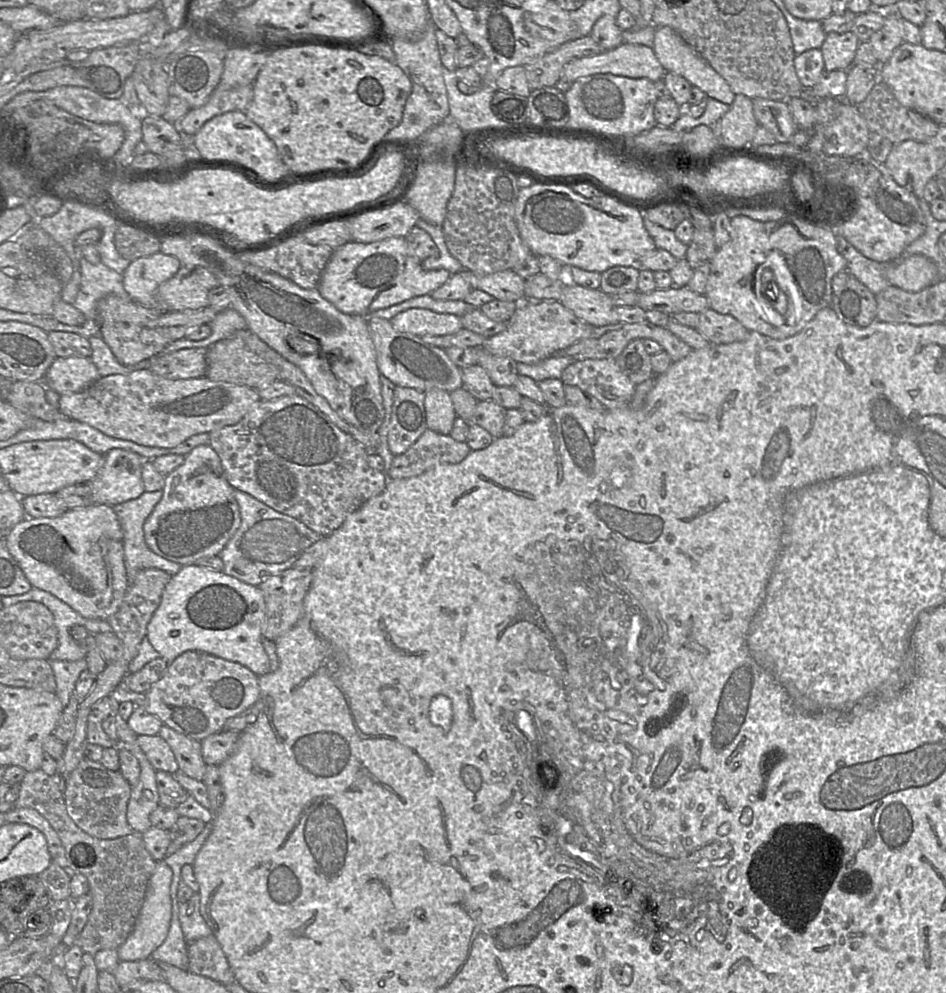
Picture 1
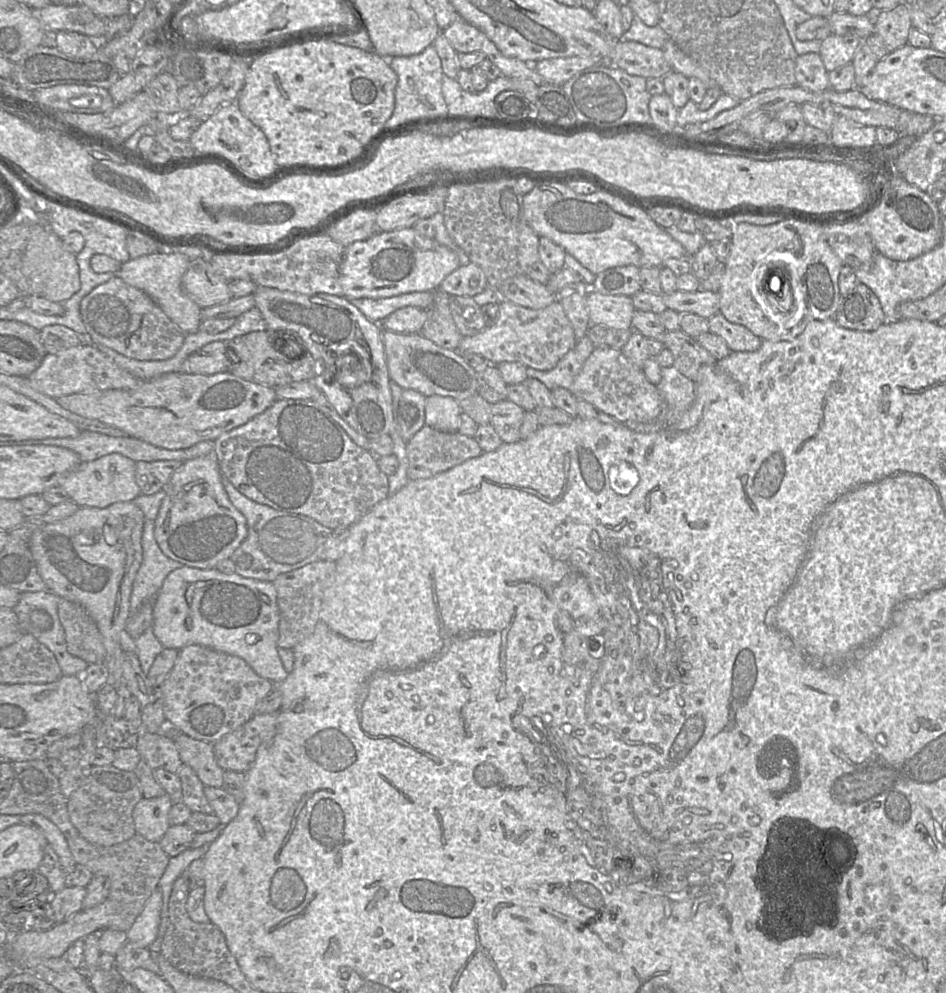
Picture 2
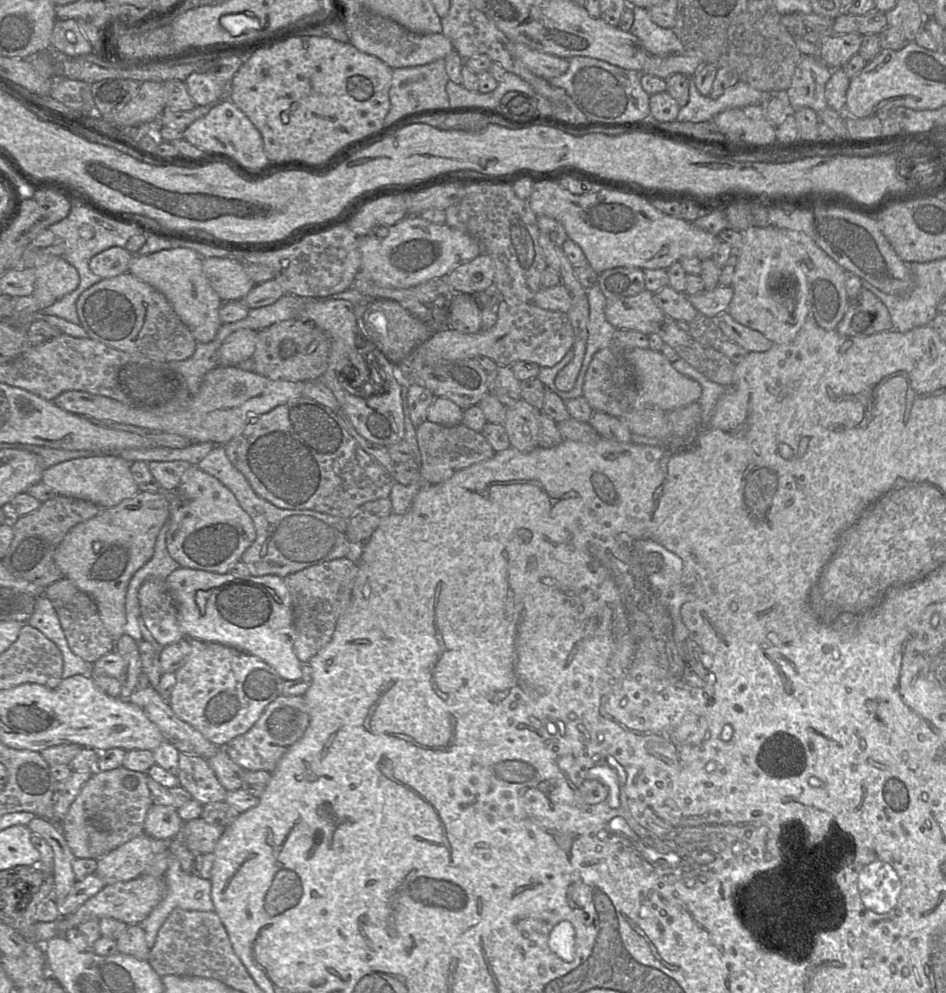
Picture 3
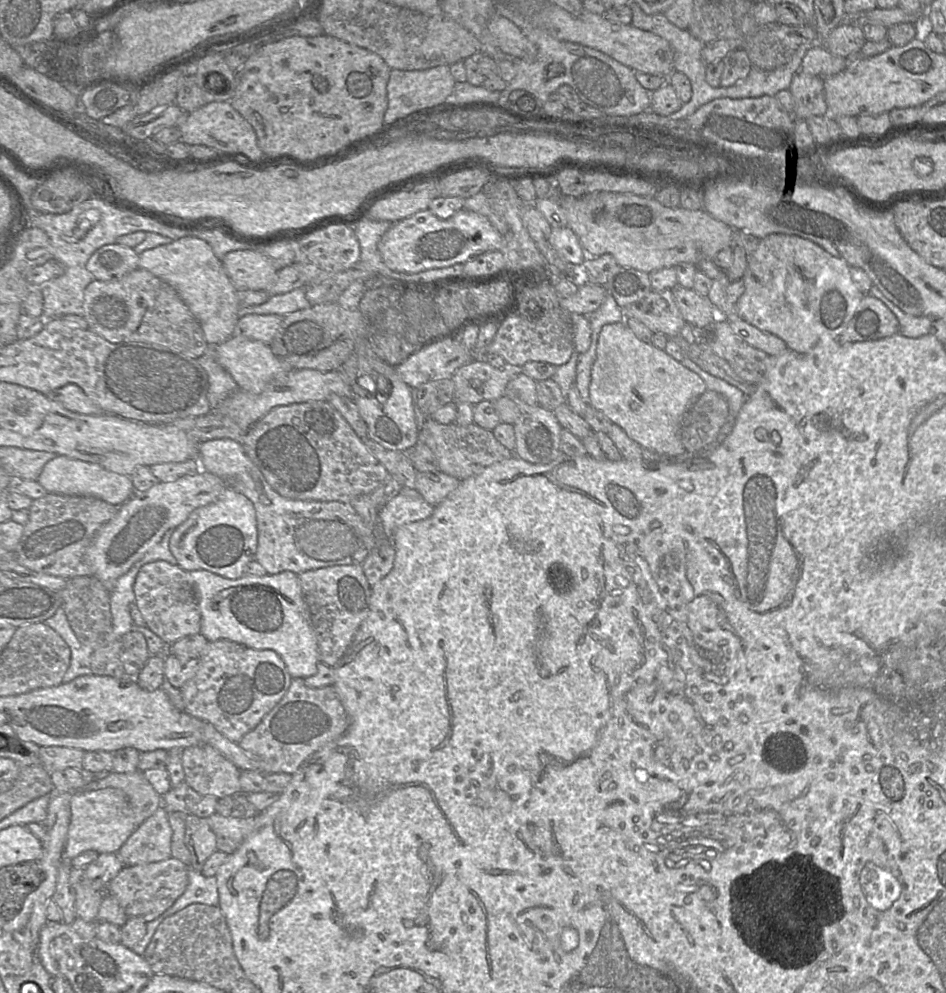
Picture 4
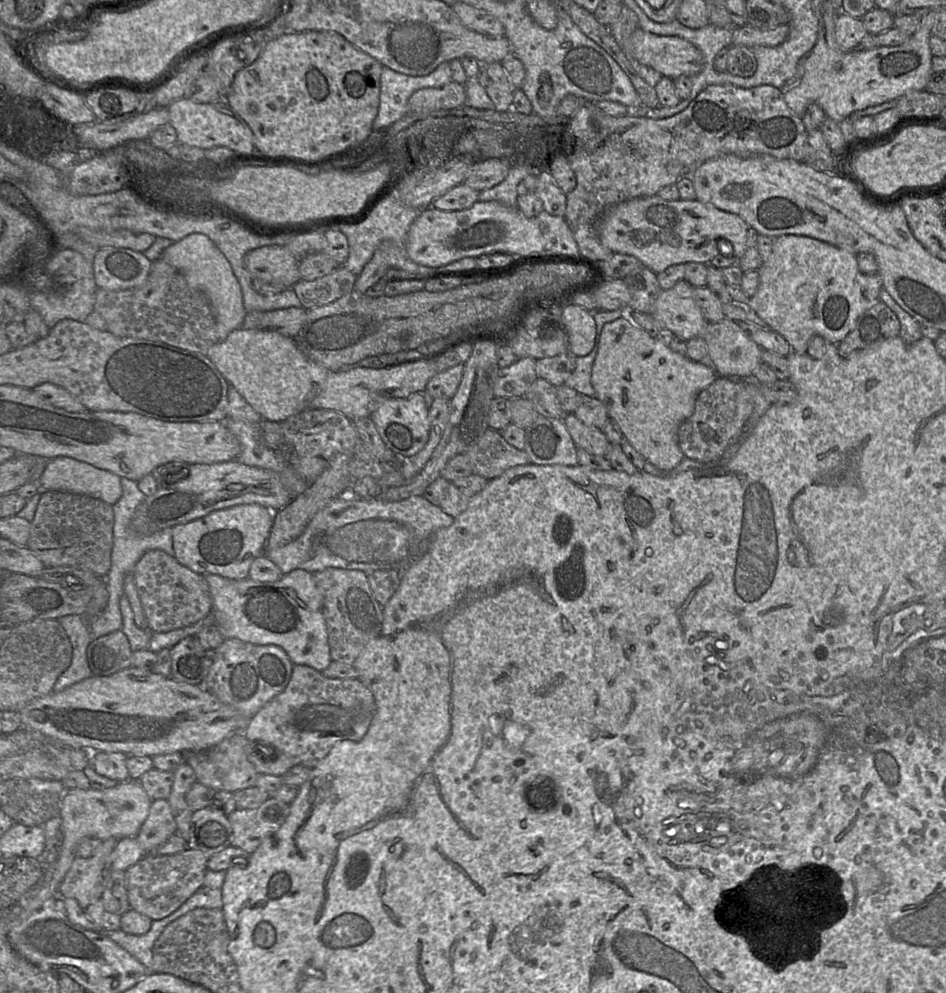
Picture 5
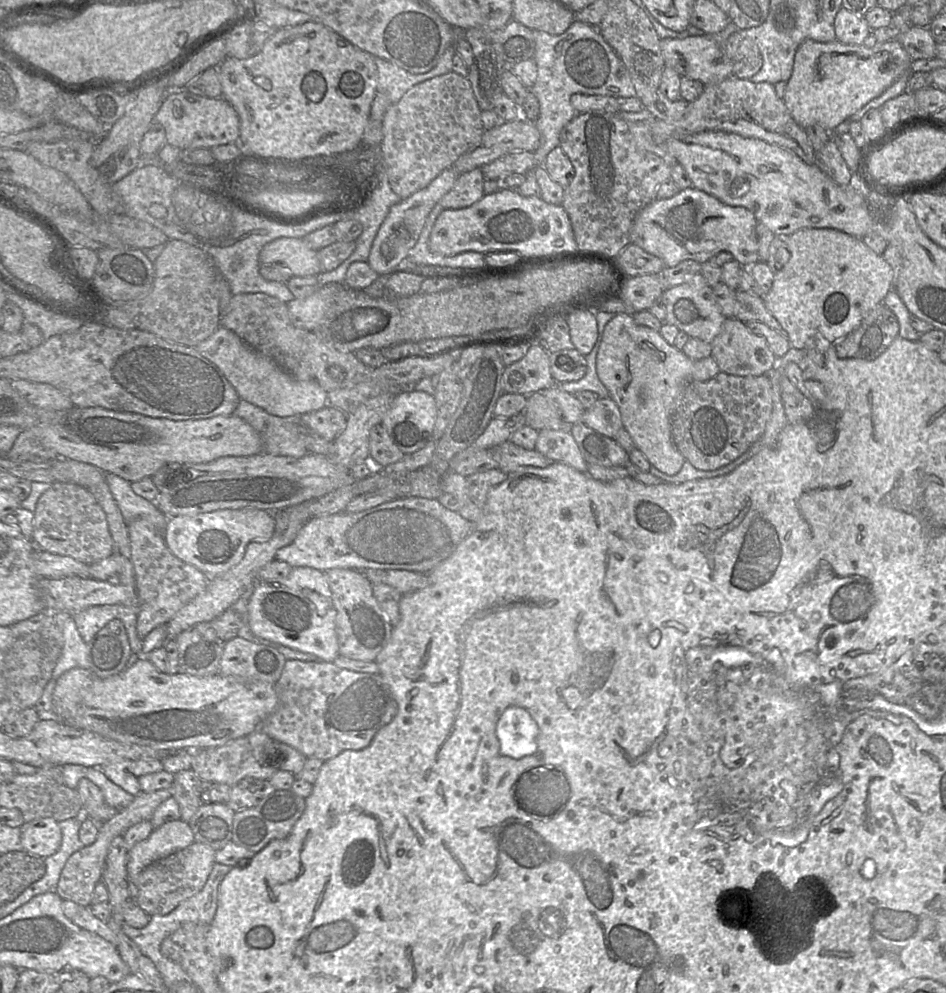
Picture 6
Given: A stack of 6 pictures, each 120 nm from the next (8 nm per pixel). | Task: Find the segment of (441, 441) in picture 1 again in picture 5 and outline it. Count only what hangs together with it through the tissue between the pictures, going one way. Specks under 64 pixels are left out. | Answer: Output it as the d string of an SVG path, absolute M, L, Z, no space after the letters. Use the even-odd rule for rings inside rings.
M488 428L466 452L473 464L473 474L487 480L500 476L508 468L531 463L524 450L510 445L500 431Z

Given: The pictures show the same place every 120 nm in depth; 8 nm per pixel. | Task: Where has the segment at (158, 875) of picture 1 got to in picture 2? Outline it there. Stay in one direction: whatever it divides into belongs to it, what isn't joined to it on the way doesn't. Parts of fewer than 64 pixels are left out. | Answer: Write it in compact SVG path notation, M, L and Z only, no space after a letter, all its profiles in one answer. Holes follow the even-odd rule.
M158 886L146 902L130 930L127 940L139 947L149 948L156 939L161 921L162 892Z

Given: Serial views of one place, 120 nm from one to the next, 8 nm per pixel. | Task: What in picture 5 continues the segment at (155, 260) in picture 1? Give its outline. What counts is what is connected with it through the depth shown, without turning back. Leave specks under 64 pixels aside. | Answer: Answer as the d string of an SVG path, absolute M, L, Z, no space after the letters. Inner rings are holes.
M201 233L189 234L167 247L160 258L178 269L191 288L207 296L216 320L217 342L223 341L233 330L243 325L247 311L240 285L229 262L209 237Z

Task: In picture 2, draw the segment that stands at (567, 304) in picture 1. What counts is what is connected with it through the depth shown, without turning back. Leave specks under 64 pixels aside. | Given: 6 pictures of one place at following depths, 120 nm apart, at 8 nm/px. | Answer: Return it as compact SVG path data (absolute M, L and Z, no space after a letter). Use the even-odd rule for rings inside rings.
M593 291L586 293L586 303L589 312L590 325L602 324L620 330L632 329L631 321L635 308L631 297L622 295L603 295Z

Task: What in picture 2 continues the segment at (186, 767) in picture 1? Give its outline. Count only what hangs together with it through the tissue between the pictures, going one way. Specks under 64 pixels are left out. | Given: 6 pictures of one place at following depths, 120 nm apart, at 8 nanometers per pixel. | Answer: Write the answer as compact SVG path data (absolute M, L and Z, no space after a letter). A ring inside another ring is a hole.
M184 733L171 739L183 764L190 766L205 786L223 786L225 770L218 765L211 743L194 739Z

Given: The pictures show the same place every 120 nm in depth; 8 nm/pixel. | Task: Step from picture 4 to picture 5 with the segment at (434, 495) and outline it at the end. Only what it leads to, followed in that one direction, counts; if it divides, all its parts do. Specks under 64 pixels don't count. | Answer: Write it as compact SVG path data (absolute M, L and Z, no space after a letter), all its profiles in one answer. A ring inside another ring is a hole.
M476 474L450 481L452 484L439 507L445 513L456 518L467 508L472 496L480 492L487 485L488 481Z

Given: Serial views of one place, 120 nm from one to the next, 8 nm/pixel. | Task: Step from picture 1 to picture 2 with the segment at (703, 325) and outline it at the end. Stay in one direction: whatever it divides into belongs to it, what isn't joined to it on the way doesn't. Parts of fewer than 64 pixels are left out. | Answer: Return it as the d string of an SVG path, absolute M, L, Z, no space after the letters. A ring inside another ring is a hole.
M721 313L708 319L709 332L722 337L729 349L735 352L753 352L760 348L762 340L740 324L729 322Z

